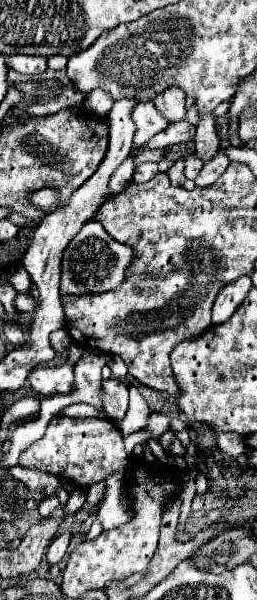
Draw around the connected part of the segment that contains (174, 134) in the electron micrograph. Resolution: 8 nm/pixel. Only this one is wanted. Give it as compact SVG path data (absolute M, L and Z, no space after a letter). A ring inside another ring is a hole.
M186 121L170 124L139 149L157 149L193 140L196 128Z

